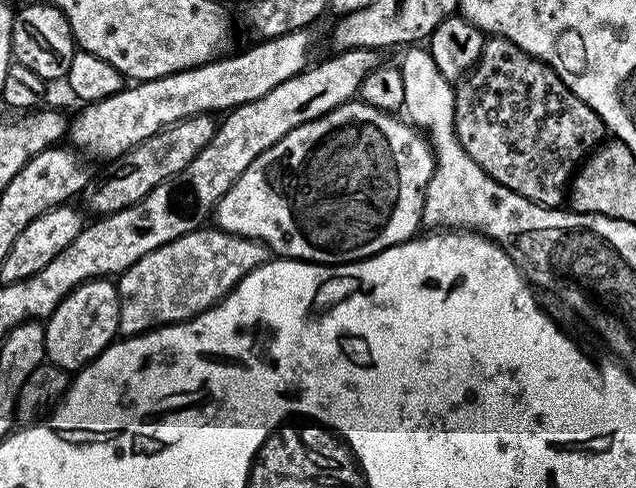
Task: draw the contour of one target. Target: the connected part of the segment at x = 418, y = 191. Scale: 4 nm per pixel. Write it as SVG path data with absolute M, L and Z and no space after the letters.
M353 98L347 104L330 110L322 118L311 120L290 130L290 134L286 134L286 138L274 142L274 146L270 146L270 150L258 154L258 158L254 158L254 162L250 162L250 166L246 166L246 170L242 170L242 174L236 179L234 186L230 186L230 190L226 190L223 198L216 203L214 224L215 227L235 236L244 236L248 240L259 240L280 258L306 260L310 264L352 264L356 260L364 260L367 256L378 254L395 244L405 244L421 231L424 215L424 191L432 177L433 163L434 157L427 139L411 123L405 122L399 115L372 108L363 100Z

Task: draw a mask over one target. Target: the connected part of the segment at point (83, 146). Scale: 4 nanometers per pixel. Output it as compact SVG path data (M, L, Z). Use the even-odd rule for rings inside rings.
M301 30L270 36L237 56L225 54L197 68L187 68L157 80L141 80L121 88L110 98L85 103L81 107L84 109L76 117L71 117L67 139L72 139L70 144L73 149L84 154L89 152L97 156L100 162L114 161L179 120L216 112L224 114L246 102L254 102L254 98L270 94L274 86L286 82L286 78L294 78L309 67L308 51L312 48L310 33Z

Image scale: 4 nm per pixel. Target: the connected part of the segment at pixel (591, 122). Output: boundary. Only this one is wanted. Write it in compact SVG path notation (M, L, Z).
M504 36L485 39L480 57L470 71L455 85L454 130L462 150L474 158L494 182L522 194L543 208L559 208L565 203L570 181L586 157L605 139L602 118L564 85L562 78L548 64L526 54Z

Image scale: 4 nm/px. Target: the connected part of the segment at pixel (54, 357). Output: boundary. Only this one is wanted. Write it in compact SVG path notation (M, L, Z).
M101 278L98 280L88 280L85 284L79 284L76 289L70 294L66 294L62 298L62 302L56 307L50 315L48 315L47 321L44 324L44 354L49 364L57 364L59 368L65 370L79 370L88 365L94 358L98 358L98 354L102 354L110 347L117 339L120 330L120 295L116 289L116 284L111 279Z

